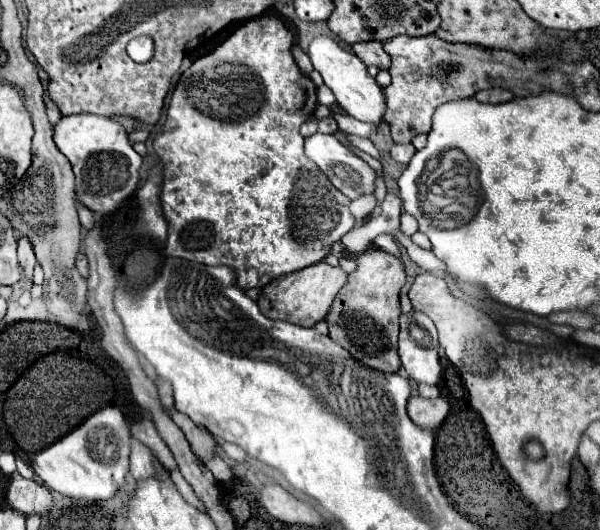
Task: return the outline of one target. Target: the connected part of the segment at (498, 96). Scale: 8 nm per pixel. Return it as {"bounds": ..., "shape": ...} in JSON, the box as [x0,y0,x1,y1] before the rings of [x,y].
{"bounds":[473,89,513,103],"shape":[[[487,89],[487,91],[479,91],[477,95],[473,95],[473,99],[477,99],[479,103],[505,103],[513,99],[513,93],[507,89]]]}

